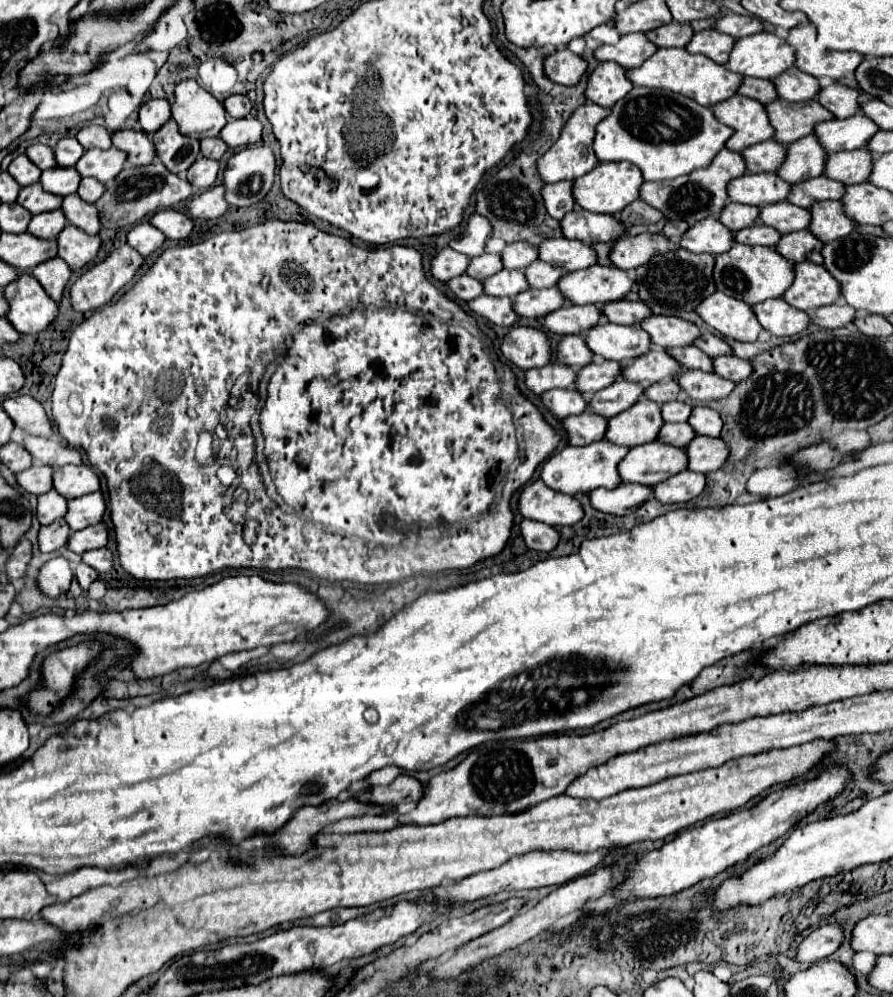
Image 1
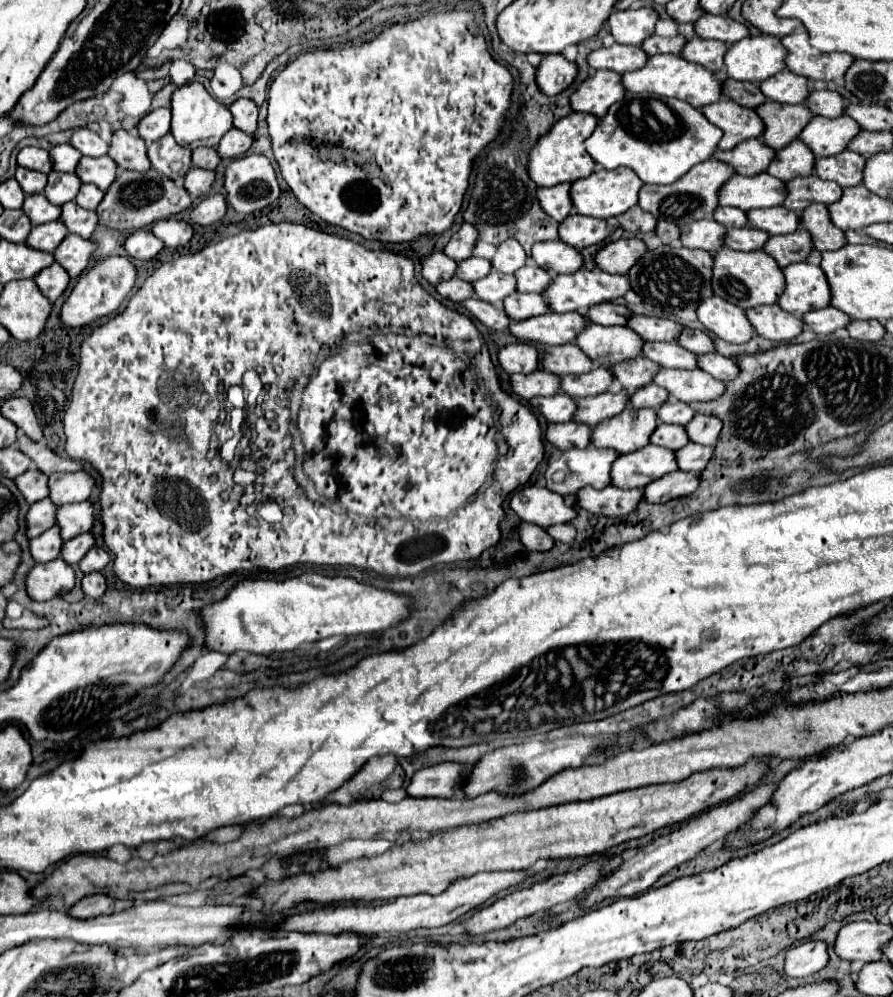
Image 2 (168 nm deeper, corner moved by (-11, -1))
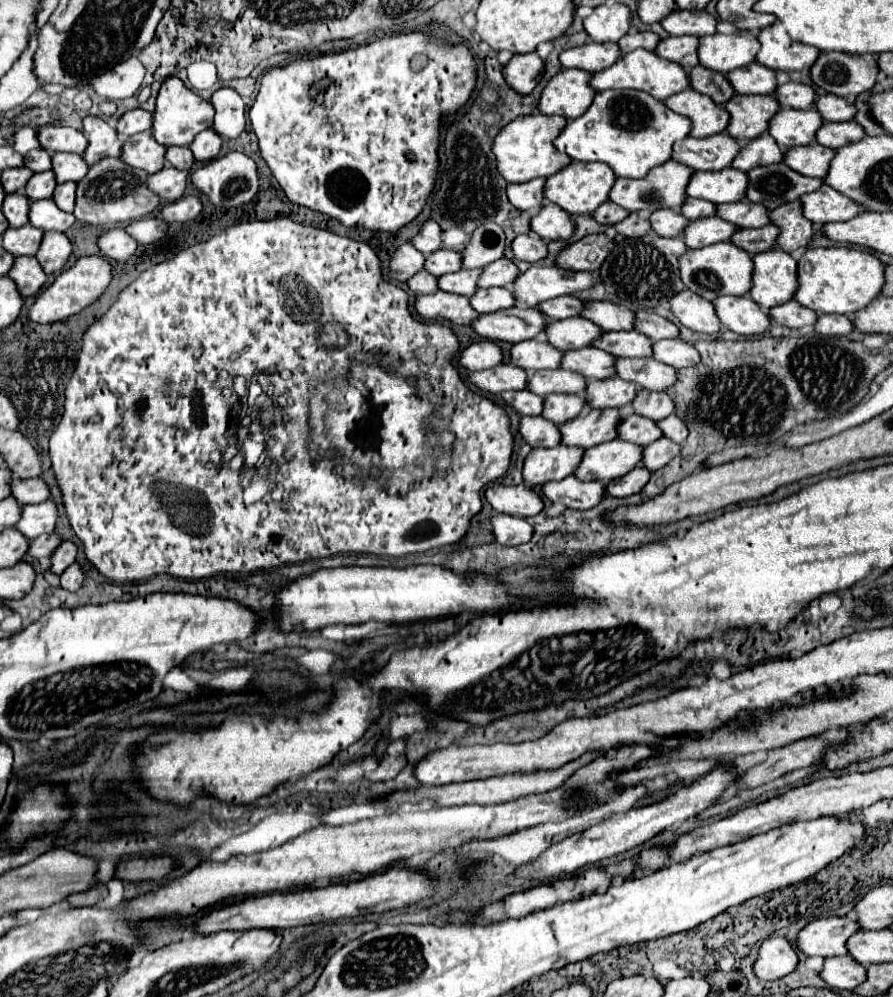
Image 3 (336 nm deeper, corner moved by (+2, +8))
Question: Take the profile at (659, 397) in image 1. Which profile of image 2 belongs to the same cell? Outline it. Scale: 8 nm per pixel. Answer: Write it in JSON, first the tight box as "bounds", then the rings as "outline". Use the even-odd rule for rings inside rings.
{"bounds":[630,382,670,410],"outline":[[[652,382],[652,384],[636,390],[636,392],[630,396],[630,404],[632,404],[634,408],[654,408],[654,410],[658,410],[668,398],[670,398],[668,390],[664,390],[662,386],[658,386],[658,384]]]}

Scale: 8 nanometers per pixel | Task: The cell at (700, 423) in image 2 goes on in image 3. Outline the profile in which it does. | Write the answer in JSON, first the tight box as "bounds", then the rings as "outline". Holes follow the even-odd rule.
{"bounds":[657,413,689,445],"outline":[[[671,413],[669,417],[657,421],[657,427],[661,429],[663,437],[667,437],[673,443],[679,443],[679,445],[687,439],[687,433],[689,433],[687,427],[683,425],[683,421],[679,421],[679,417],[675,417],[675,413]]]}

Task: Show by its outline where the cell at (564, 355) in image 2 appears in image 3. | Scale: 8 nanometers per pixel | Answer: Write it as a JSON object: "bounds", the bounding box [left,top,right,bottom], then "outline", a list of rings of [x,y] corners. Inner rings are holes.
{"bounds":[509,339,563,371],"outline":[[[537,339],[519,341],[509,351],[509,363],[525,371],[557,369],[559,357],[563,357],[563,353],[559,353],[557,349],[551,349],[547,341],[537,341]]]}

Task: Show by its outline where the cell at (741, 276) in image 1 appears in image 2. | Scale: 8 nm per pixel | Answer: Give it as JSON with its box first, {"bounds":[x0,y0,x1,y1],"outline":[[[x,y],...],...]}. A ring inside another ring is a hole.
{"bounds":[712,248,786,310],"outline":[[[722,248],[714,254],[712,286],[714,286],[716,296],[748,310],[762,304],[776,304],[780,294],[786,290],[786,280],[784,280],[782,268],[776,266],[776,260],[768,256],[764,250],[742,252],[742,250]]]}

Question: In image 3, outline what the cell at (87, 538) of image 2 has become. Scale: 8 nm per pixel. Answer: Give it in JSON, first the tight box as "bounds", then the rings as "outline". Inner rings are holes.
{"bounds":[27,533,61,569],"outline":[[[57,533],[39,535],[37,539],[31,539],[31,541],[29,541],[27,553],[29,553],[33,559],[37,559],[37,561],[43,565],[43,569],[45,569],[47,563],[49,563],[51,553],[53,553],[53,549],[55,549],[55,545],[59,545],[59,543],[61,543],[61,539],[57,537]]]}

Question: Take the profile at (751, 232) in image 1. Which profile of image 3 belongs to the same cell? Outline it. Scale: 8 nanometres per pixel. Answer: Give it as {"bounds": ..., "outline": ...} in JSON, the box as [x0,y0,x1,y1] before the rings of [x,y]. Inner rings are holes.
{"bounds":[683,215,735,249],"outline":[[[711,215],[691,221],[683,229],[683,239],[687,249],[699,249],[719,241],[729,241],[731,233],[735,233],[735,225],[727,225],[727,221],[719,221],[719,217]]]}

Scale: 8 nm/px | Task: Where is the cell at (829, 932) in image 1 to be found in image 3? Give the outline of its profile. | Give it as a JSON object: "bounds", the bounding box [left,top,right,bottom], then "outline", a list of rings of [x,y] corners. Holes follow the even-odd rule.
{"bounds":[753,937,797,981],"outline":[[[781,937],[765,939],[759,947],[753,973],[763,981],[773,981],[789,975],[797,967],[795,947]]]}

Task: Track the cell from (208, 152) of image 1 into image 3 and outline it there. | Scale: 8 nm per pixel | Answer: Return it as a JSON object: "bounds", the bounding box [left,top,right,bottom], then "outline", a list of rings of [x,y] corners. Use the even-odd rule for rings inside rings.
{"bounds":[165,147,193,171],"outline":[[[169,147],[165,153],[165,159],[175,169],[189,171],[193,167],[193,153],[189,147]]]}

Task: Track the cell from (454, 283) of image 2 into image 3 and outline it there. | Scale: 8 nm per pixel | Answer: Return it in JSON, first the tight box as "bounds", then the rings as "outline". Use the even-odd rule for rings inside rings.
{"bounds":[407,269,437,295],"outline":[[[421,269],[407,281],[407,285],[415,295],[427,295],[427,293],[435,291],[435,279],[437,277],[431,277],[431,273]]]}

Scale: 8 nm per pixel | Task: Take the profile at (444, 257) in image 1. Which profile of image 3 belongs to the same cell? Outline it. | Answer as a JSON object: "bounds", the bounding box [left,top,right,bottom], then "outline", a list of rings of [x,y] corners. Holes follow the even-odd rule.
{"bounds":[389,243,425,281],"outline":[[[405,243],[393,253],[389,261],[389,275],[397,281],[407,281],[419,271],[419,267],[423,267],[423,261],[425,257],[413,245]]]}

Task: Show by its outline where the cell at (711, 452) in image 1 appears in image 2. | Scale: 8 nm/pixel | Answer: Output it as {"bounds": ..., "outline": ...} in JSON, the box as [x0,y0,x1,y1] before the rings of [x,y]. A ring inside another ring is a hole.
{"bounds":[676,442,714,474],"outline":[[[690,442],[688,446],[676,450],[676,460],[678,460],[680,470],[696,472],[696,474],[700,474],[708,466],[712,456],[714,456],[714,448],[698,446],[696,442]]]}

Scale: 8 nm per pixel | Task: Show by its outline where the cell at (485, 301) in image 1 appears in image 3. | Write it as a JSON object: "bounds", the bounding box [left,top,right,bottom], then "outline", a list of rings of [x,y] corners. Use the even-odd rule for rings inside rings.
{"bounds":[415,291,477,325],"outline":[[[439,291],[417,297],[415,311],[427,321],[449,321],[453,325],[469,325],[477,317],[467,297]]]}

